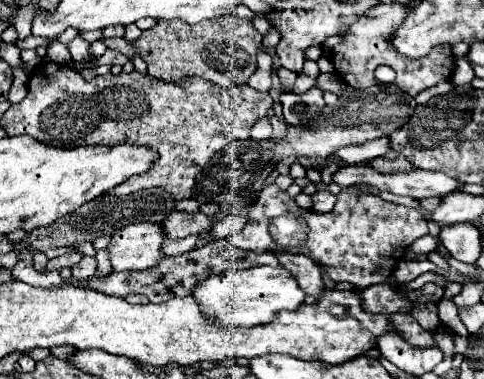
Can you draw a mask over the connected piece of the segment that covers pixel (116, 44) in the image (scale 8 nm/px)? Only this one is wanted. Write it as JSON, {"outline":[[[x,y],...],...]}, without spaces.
{"outline":[[[103,38],[103,42],[105,42],[105,46],[111,48],[111,50],[119,50],[119,52],[123,52],[123,54],[127,54],[127,56],[131,56],[131,54],[137,56],[135,48],[129,46],[129,44],[125,42],[125,38]]]}

